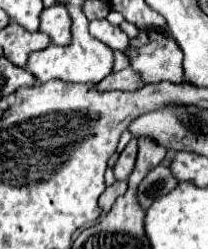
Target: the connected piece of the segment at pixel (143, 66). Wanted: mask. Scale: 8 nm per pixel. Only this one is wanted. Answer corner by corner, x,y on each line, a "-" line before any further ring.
139,28
137,36
153,36
145,44
131,42
129,52
125,52
129,66
145,82
175,82
183,80
183,52
175,40
161,28

